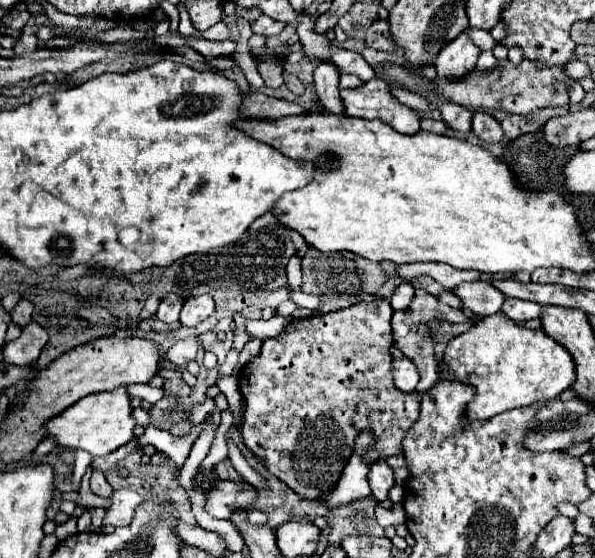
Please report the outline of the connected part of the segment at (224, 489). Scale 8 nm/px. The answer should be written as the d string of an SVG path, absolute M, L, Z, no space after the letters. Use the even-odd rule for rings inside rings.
M215 482L205 498L205 510L213 518L229 518L233 516L233 508L251 510L257 492L251 484L229 484L229 482Z

